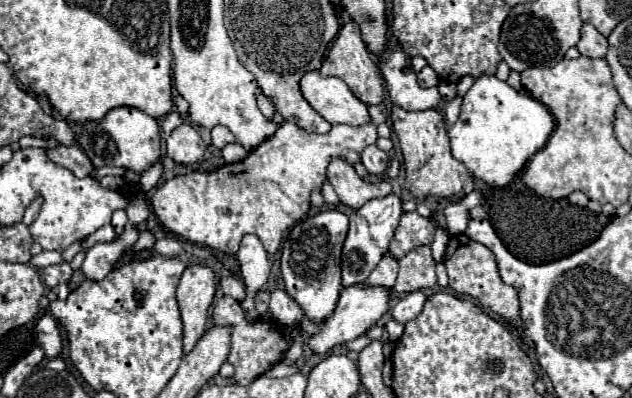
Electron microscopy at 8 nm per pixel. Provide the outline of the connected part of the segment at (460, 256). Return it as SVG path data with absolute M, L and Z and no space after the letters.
M453 235L447 245L443 263L447 267L449 287L455 293L477 299L485 309L491 309L493 313L497 313L501 317L507 317L507 319L519 317L517 291L513 287L507 287L499 279L499 269L495 267L495 259L491 259L491 251L487 251L487 247L483 247L481 243L471 243L471 239L467 239L465 235Z

